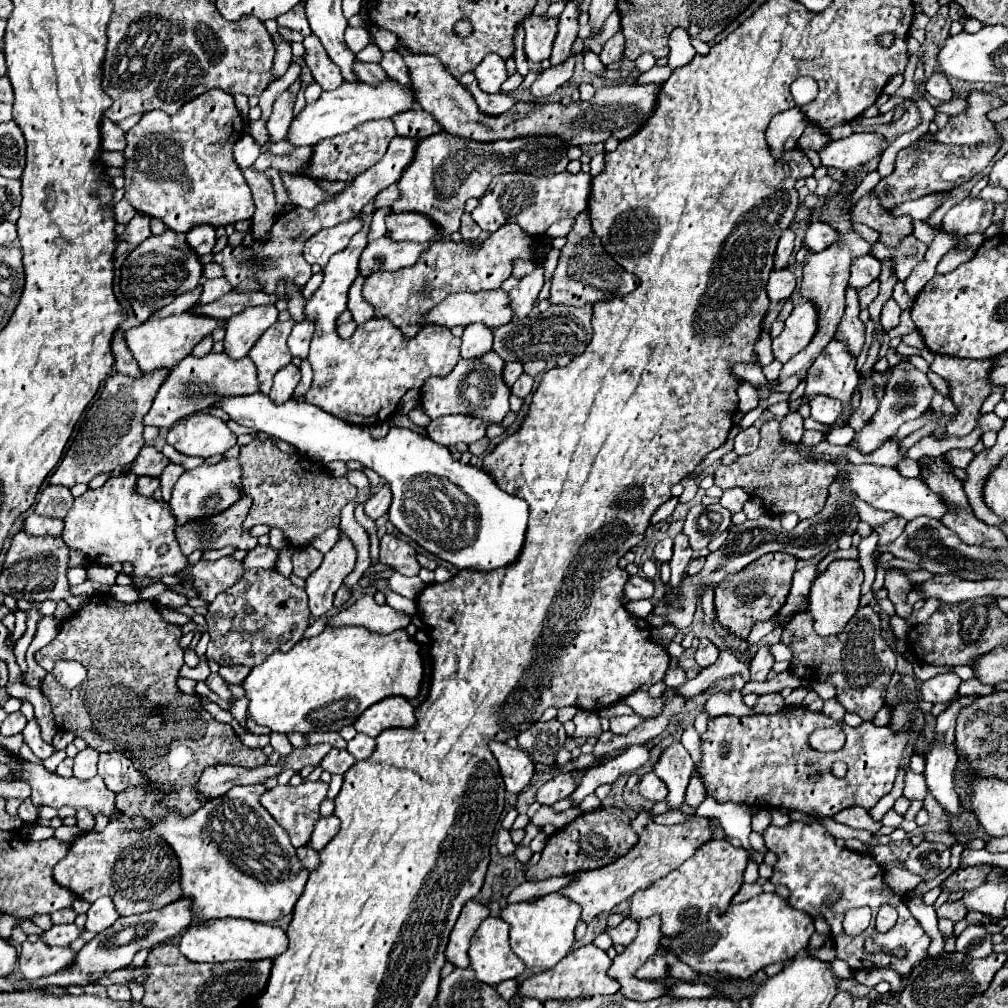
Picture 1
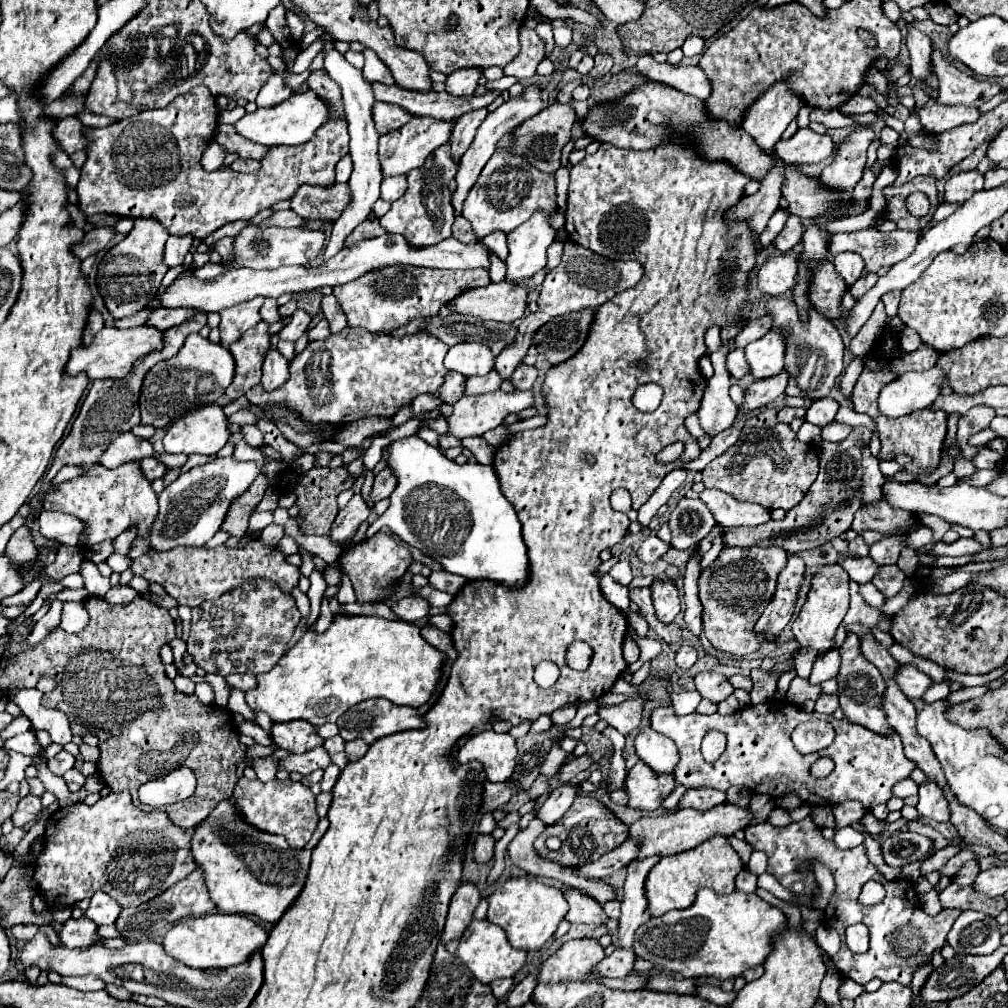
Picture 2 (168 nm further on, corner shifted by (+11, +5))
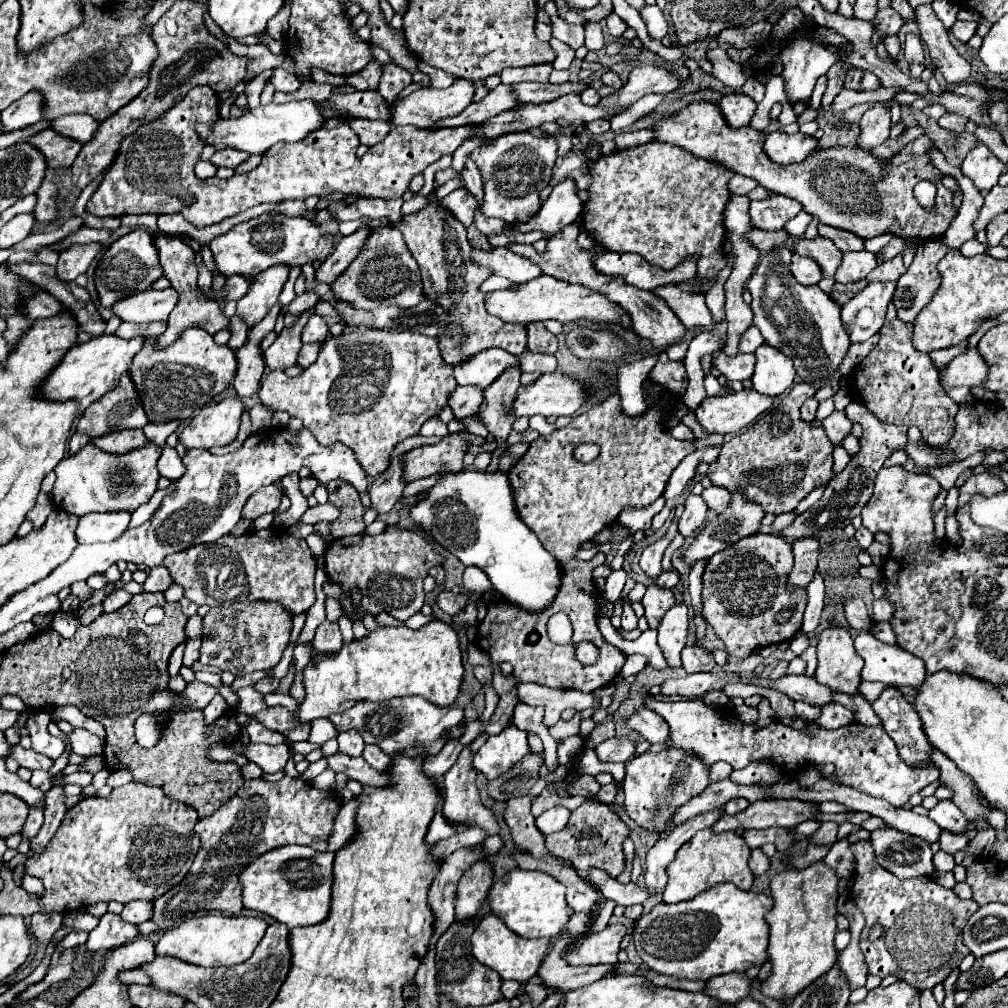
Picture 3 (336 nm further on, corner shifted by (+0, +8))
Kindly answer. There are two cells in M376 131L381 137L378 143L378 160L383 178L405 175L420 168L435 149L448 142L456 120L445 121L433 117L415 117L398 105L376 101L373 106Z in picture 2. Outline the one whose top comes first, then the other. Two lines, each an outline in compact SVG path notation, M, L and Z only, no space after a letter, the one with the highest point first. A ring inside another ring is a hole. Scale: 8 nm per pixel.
M376 101L373 106L373 118L376 131L379 135L386 135L406 126L415 117L398 105Z
M416 116L397 131L381 135L378 143L378 160L383 178L405 175L412 169L422 167L425 159L435 149L448 142L455 122L456 120L445 121L433 119L433 117Z

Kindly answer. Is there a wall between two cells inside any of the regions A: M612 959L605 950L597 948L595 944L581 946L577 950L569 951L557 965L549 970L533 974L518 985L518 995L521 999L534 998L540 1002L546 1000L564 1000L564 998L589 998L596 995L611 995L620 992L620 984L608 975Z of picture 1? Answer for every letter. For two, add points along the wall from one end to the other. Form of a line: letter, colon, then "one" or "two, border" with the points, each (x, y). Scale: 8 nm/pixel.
A: one

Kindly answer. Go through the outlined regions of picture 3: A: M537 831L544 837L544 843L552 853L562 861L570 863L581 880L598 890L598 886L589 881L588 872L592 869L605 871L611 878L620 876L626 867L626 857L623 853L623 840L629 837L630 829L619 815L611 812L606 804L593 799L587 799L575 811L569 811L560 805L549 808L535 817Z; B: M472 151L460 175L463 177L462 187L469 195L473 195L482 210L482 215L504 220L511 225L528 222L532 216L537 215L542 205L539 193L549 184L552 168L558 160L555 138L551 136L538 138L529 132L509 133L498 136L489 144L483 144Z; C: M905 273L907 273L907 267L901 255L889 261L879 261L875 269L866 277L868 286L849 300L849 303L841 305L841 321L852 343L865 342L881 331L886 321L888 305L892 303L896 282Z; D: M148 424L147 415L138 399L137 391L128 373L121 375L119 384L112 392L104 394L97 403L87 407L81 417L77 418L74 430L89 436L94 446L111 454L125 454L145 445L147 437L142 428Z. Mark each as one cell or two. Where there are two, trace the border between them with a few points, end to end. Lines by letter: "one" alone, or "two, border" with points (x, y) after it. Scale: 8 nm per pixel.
A: two, border (572, 811), (566, 824), (559, 831), (543, 836)
B: two, border (470, 156), (483, 184), (483, 200), (479, 206)
C: two, border (868, 283), (873, 281), (893, 281), (895, 283)
D: two, border (141, 429), (125, 428), (111, 430), (91, 440)

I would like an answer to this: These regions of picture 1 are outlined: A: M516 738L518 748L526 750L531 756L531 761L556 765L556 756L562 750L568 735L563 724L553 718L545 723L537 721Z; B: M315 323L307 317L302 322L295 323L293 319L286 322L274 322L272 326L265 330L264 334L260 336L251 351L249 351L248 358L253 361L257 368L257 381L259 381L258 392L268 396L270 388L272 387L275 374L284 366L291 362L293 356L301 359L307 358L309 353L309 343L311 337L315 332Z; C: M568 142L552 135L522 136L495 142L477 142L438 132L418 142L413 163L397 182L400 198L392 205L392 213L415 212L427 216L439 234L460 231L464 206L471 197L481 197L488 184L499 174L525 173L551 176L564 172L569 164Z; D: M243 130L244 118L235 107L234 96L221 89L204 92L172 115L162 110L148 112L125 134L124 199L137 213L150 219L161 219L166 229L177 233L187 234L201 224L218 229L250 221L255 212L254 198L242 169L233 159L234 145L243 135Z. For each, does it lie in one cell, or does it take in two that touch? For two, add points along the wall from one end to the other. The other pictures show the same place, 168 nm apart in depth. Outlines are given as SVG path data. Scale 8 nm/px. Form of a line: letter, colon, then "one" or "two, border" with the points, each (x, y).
A: one
B: two, border (296, 323), (290, 329), (286, 339), (286, 345), (292, 356)
C: one
D: one

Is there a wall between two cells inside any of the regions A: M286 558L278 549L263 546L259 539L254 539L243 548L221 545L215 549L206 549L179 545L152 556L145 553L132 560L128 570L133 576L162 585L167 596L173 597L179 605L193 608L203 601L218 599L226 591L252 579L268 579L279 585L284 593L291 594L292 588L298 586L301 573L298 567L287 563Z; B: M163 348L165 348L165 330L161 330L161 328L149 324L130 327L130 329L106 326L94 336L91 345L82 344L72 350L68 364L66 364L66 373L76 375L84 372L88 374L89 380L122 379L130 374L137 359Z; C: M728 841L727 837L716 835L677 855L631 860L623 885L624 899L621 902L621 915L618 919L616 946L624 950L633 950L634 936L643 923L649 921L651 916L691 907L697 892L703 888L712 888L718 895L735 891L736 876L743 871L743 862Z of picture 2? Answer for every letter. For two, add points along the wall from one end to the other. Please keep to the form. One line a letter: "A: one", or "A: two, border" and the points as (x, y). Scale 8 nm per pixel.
A: one
B: one
C: two, border (660, 858), (649, 869), (644, 880), (643, 890), (646, 899), (646, 909), (651, 915)

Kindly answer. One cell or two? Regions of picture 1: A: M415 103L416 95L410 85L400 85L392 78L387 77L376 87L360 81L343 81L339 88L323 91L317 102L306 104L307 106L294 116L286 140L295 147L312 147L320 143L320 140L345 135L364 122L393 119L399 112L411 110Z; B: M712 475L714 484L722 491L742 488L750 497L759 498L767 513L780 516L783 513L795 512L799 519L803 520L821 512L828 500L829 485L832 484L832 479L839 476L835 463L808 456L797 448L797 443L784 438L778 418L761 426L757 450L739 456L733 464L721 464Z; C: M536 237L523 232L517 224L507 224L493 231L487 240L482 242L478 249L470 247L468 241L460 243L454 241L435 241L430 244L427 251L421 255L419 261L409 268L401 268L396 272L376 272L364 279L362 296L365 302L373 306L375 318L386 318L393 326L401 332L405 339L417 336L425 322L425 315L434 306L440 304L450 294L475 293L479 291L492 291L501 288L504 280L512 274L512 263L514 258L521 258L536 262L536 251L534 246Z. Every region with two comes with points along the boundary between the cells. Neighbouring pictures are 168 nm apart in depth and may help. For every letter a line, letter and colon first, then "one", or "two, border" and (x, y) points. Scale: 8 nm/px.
A: one
B: one
C: one

